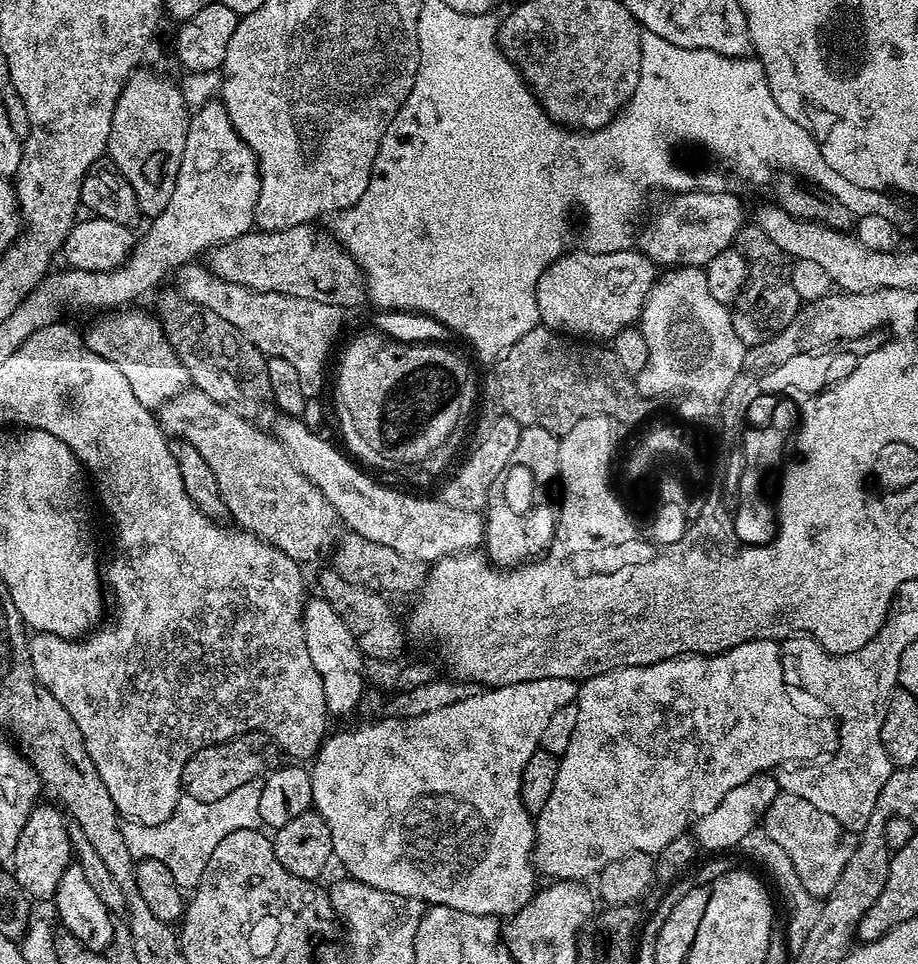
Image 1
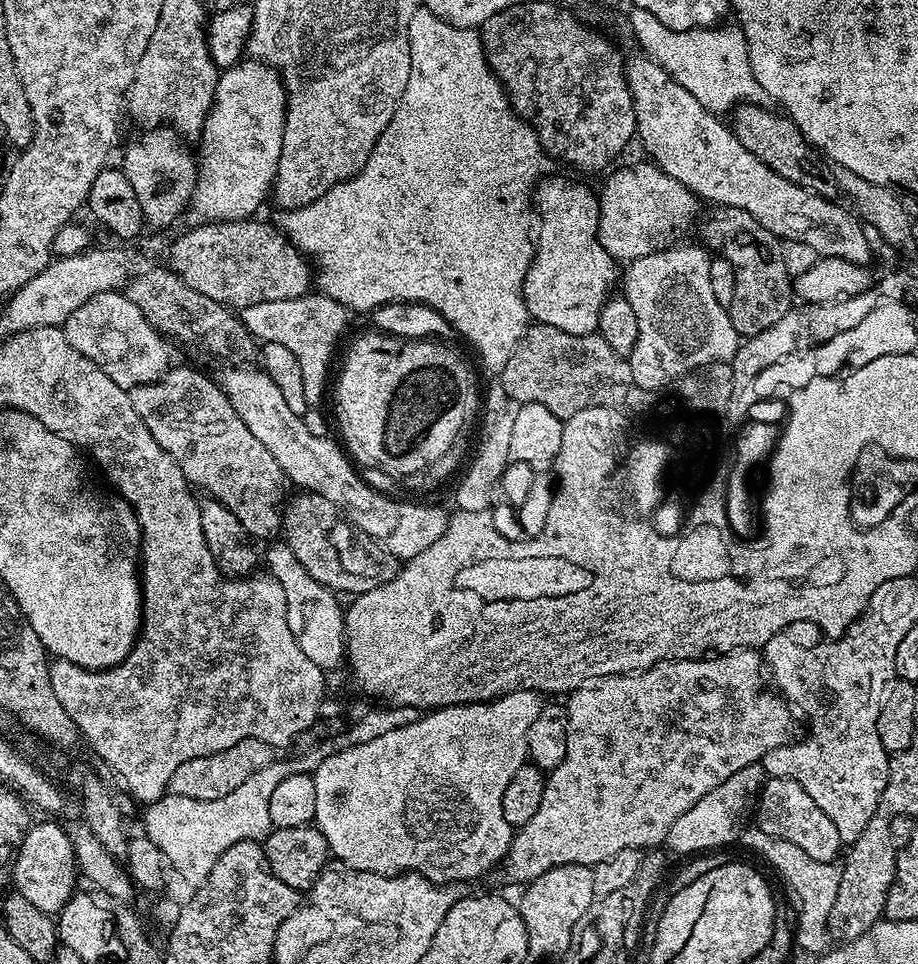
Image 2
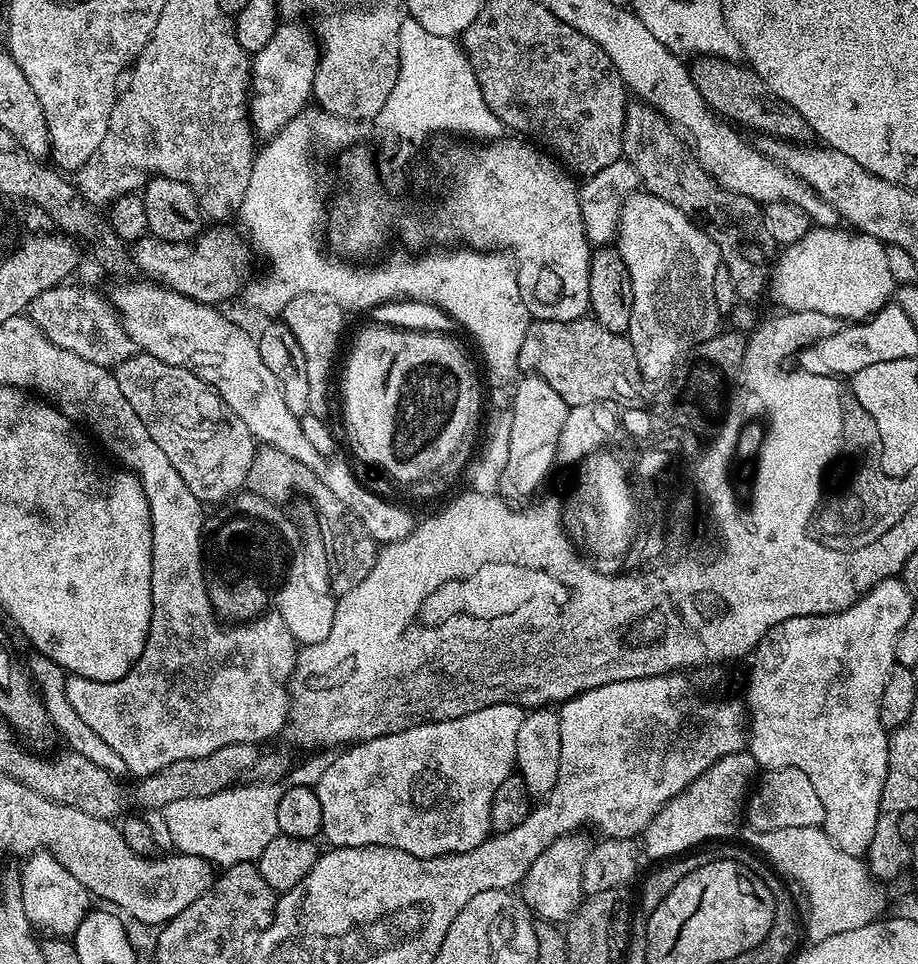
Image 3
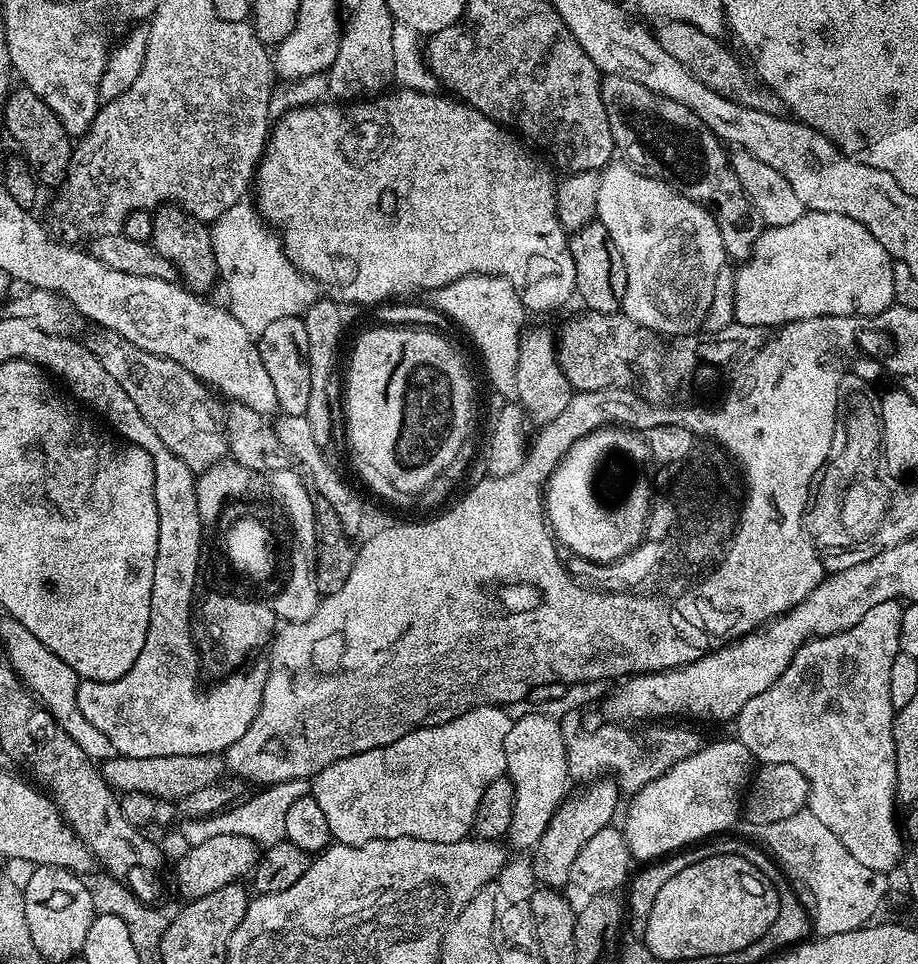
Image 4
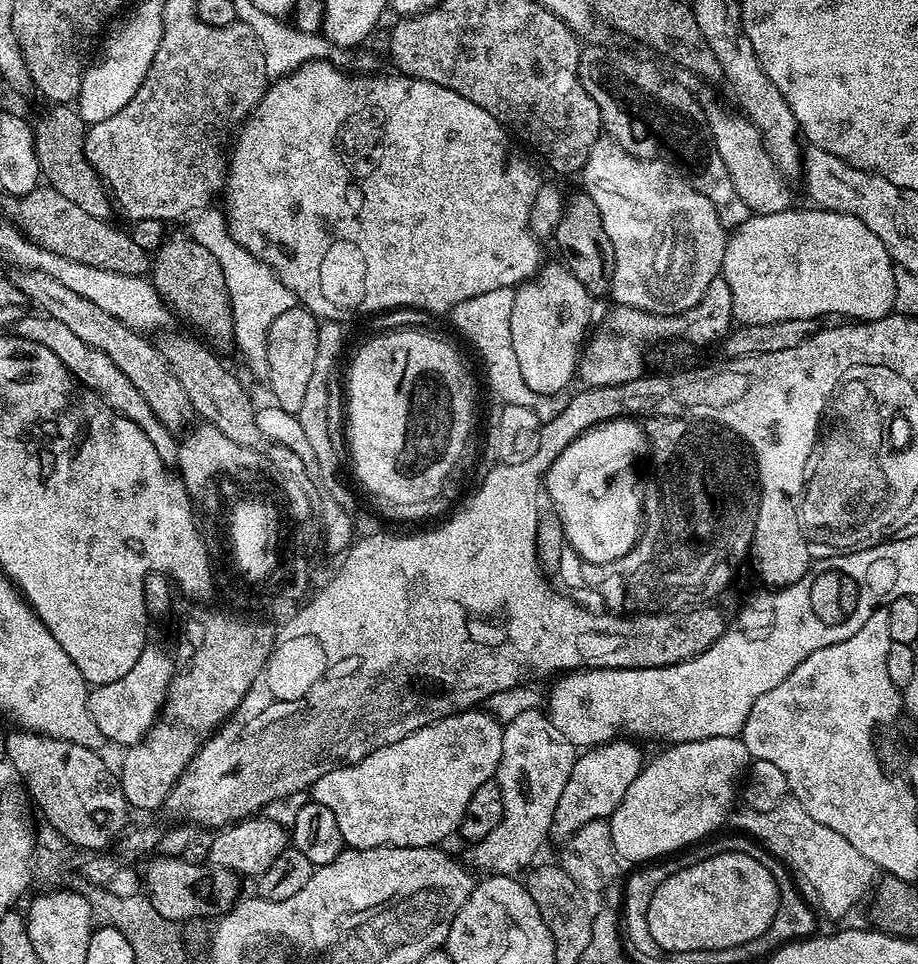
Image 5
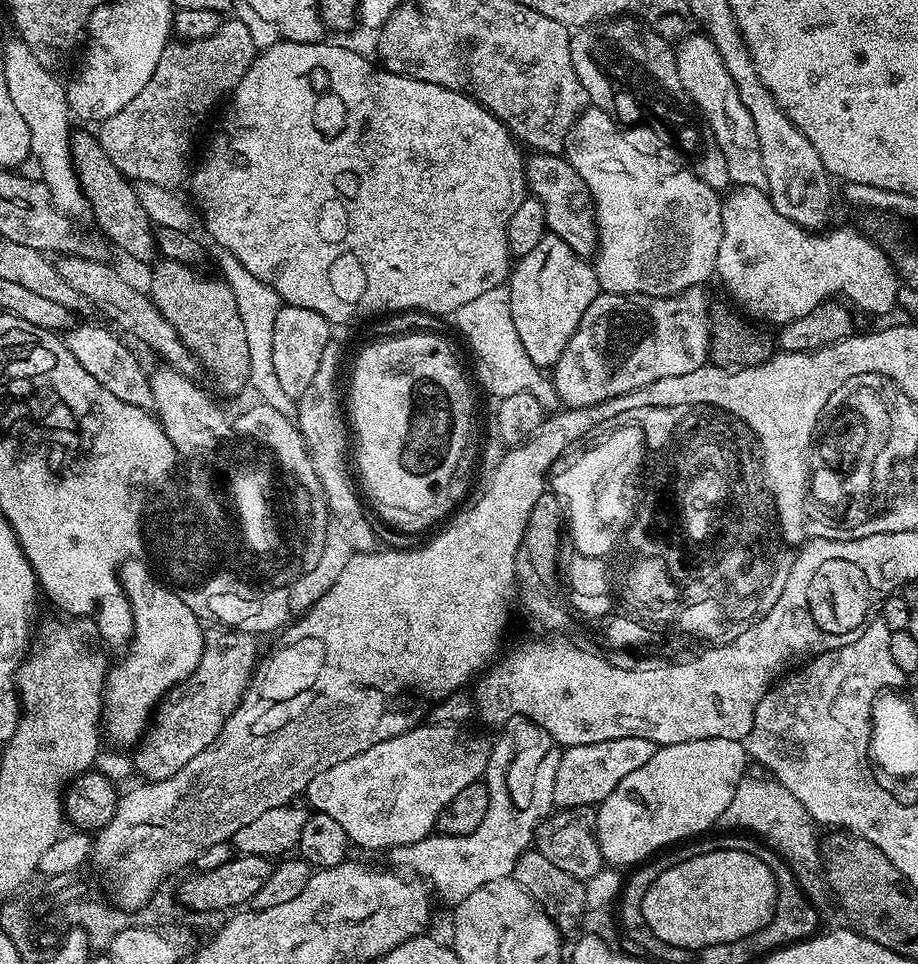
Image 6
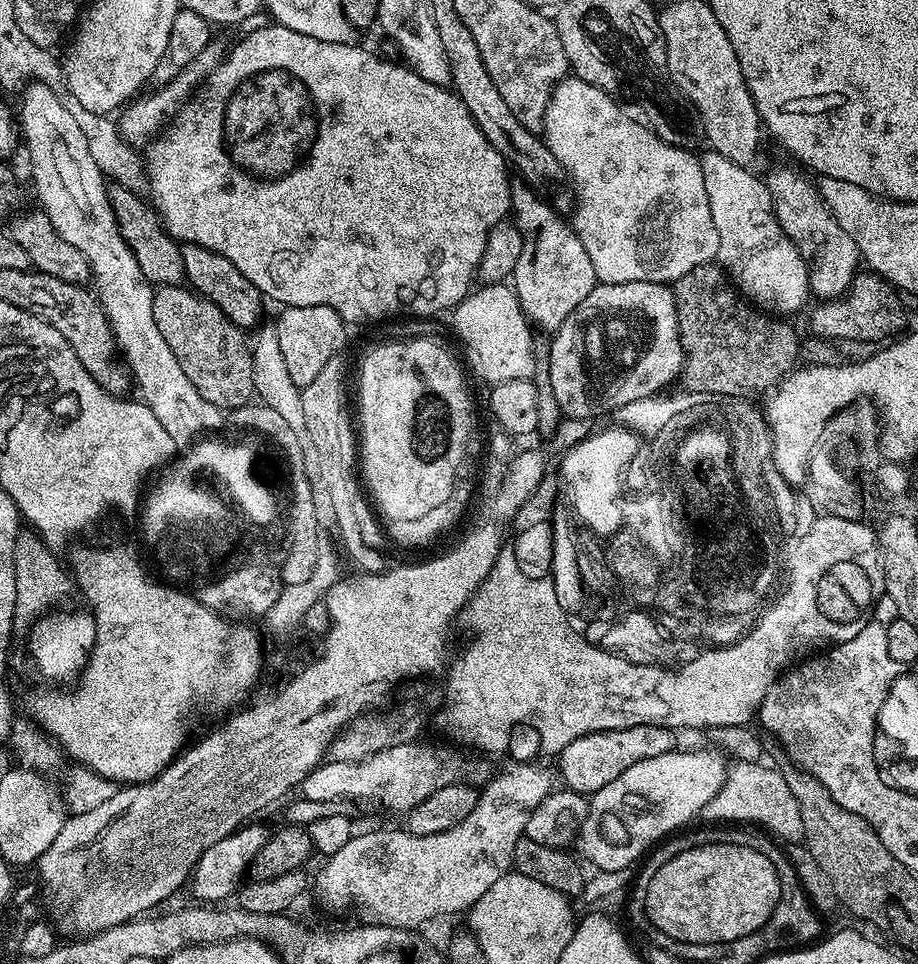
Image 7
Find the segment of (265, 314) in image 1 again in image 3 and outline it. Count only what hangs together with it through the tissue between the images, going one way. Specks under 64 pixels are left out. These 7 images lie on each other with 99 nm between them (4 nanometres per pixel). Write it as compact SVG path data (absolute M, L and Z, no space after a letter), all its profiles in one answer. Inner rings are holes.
M301 294L298 298L294 298L294 302L287 304L282 313L282 322L290 326L306 358L306 382L310 382L308 410L313 416L327 417L329 415L328 383L332 380L332 359L340 348L344 319L346 319L344 308L338 306L334 298L326 298L326 294Z

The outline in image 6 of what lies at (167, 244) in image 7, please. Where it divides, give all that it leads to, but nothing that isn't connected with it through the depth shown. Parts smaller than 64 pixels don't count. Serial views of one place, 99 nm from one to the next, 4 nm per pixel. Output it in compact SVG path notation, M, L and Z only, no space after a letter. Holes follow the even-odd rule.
M80 130L73 131L72 161L76 167L80 184L84 187L84 197L88 200L91 219L96 219L97 226L105 232L101 233L115 247L117 244L132 260L148 260L151 256L155 257L157 251L154 225L151 218L146 214L146 210L142 210L142 202L138 202L138 194L136 193L133 181L123 176L118 170L118 166L114 166L114 162L110 162L110 158L106 158L106 150L102 150L99 139L93 133L91 136L88 132L80 132Z

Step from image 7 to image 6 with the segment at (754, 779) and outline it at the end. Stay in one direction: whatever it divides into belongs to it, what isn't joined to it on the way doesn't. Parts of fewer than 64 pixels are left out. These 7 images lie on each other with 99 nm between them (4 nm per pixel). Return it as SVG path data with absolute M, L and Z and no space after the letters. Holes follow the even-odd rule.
M745 778L734 790L734 798L730 798L730 806L721 814L719 823L725 824L728 830L743 830L753 837L759 838L767 847L779 852L789 864L801 869L816 868L822 860L822 836L818 825L812 819L806 806L779 784L775 778L768 780L751 780Z

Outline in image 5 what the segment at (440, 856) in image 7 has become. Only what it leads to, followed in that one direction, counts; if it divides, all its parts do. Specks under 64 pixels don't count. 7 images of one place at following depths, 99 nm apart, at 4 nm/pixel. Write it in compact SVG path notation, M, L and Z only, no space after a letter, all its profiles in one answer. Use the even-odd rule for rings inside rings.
M544 712L539 716L532 716L532 724L524 724L524 720L513 720L505 724L504 729L508 731L508 736L502 734L502 758L498 762L498 770L494 777L496 785L504 795L504 817L502 822L498 822L498 826L494 826L494 830L490 830L490 834L486 834L486 838L482 838L467 849L469 851L467 863L473 869L485 868L483 870L485 873L494 876L512 876L519 868L527 869L533 863L531 860L539 854L544 839L546 841L549 839L554 806L558 806L558 798L562 798L566 778L570 778L570 770L574 770L574 762L578 755L576 745L571 744L553 726Z

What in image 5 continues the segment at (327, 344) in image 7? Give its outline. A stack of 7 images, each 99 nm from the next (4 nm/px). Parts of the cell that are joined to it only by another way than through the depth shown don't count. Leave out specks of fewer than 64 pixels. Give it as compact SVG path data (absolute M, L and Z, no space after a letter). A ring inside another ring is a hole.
M297 306L278 314L274 322L270 322L270 330L266 334L266 362L268 363L268 378L266 387L272 391L275 407L287 412L299 413L302 410L302 401L306 395L308 383L314 375L314 358L318 358L318 330L321 321L314 313L303 306Z

